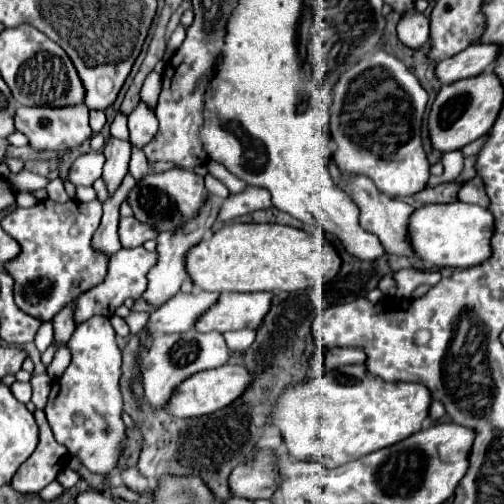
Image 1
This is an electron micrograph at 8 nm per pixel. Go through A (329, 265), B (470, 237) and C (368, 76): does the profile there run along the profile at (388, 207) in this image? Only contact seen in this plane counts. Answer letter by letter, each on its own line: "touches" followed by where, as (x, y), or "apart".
A: apart
B: touches (407, 234)
C: touches (368, 178)

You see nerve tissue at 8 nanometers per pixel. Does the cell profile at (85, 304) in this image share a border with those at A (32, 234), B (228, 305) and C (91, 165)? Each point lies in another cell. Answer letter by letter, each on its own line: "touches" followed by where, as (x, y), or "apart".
A: touches (98, 283)
B: apart
C: apart

